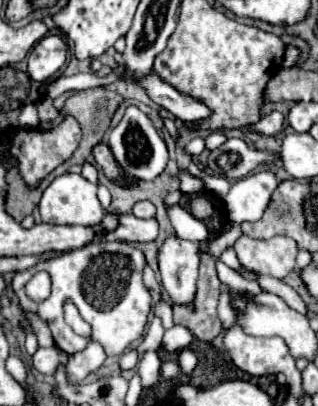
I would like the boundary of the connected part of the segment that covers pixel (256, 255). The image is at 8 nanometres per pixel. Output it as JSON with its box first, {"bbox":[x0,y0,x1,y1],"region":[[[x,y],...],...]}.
{"bbox":[234,235,298,279],"region":[[[240,235],[234,243],[238,261],[258,273],[284,279],[296,267],[298,245],[294,239],[278,235],[272,239],[254,239]]]}

